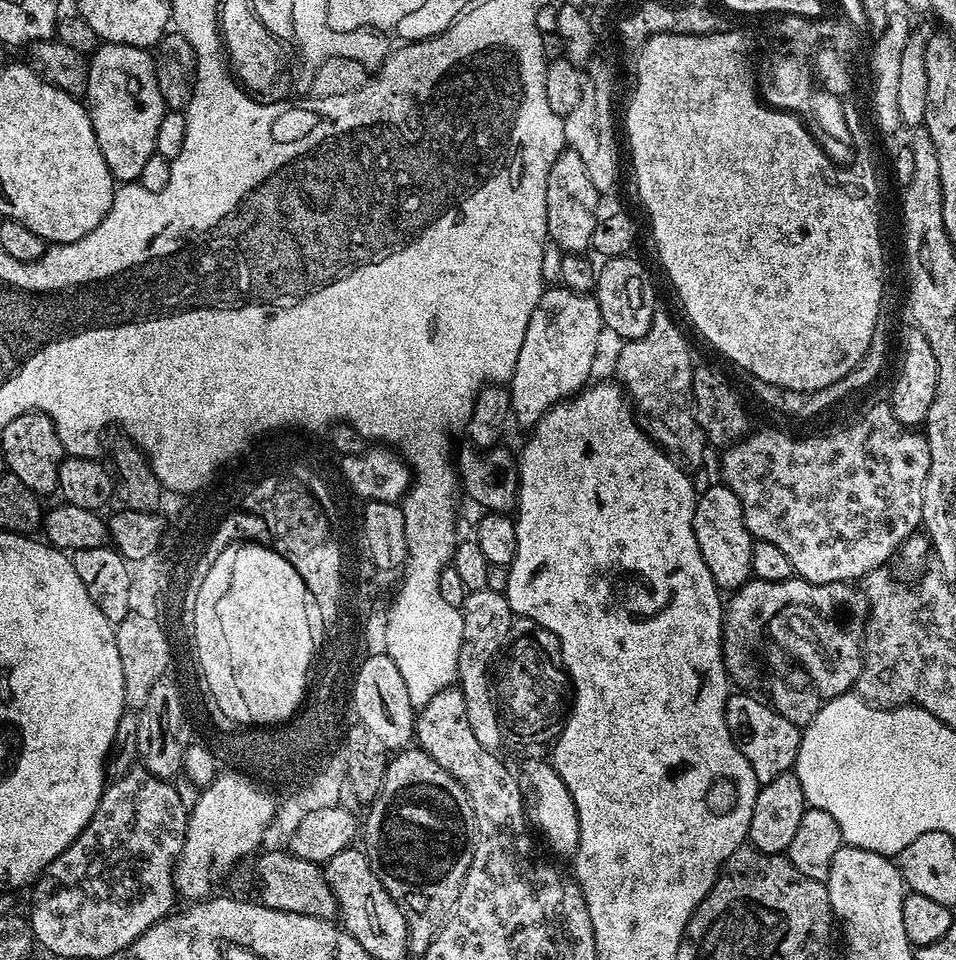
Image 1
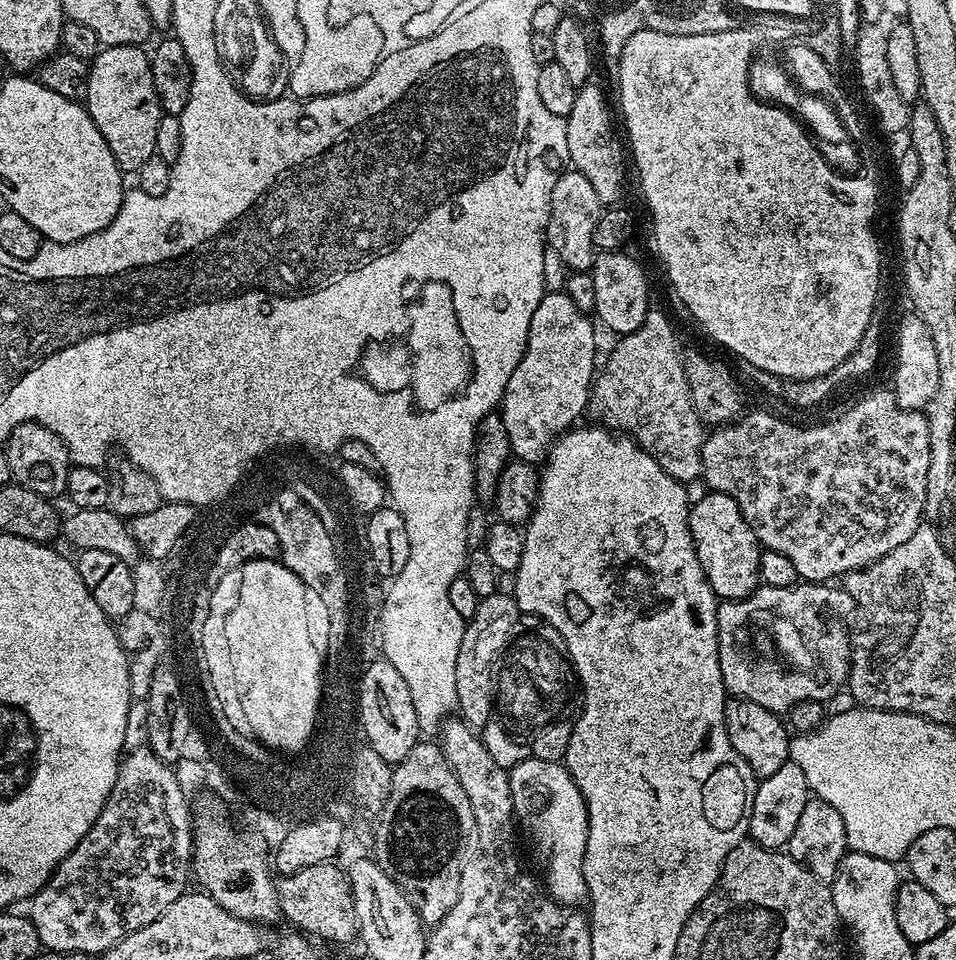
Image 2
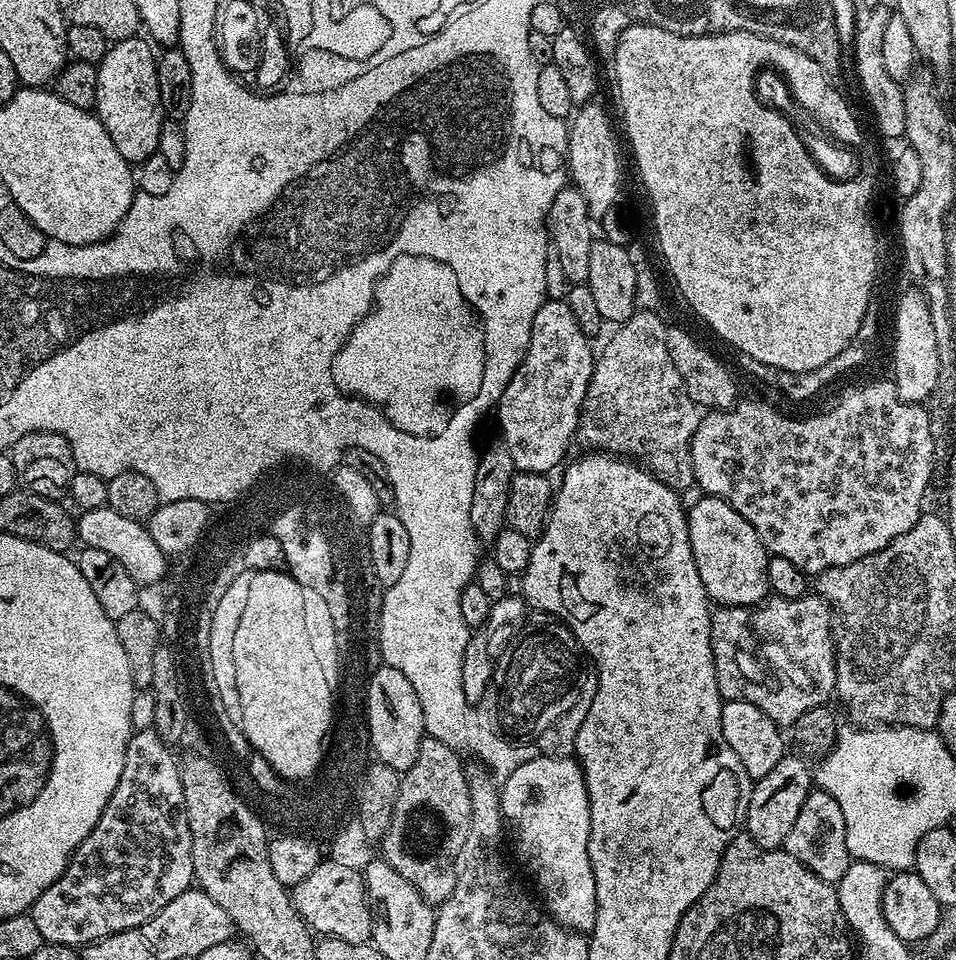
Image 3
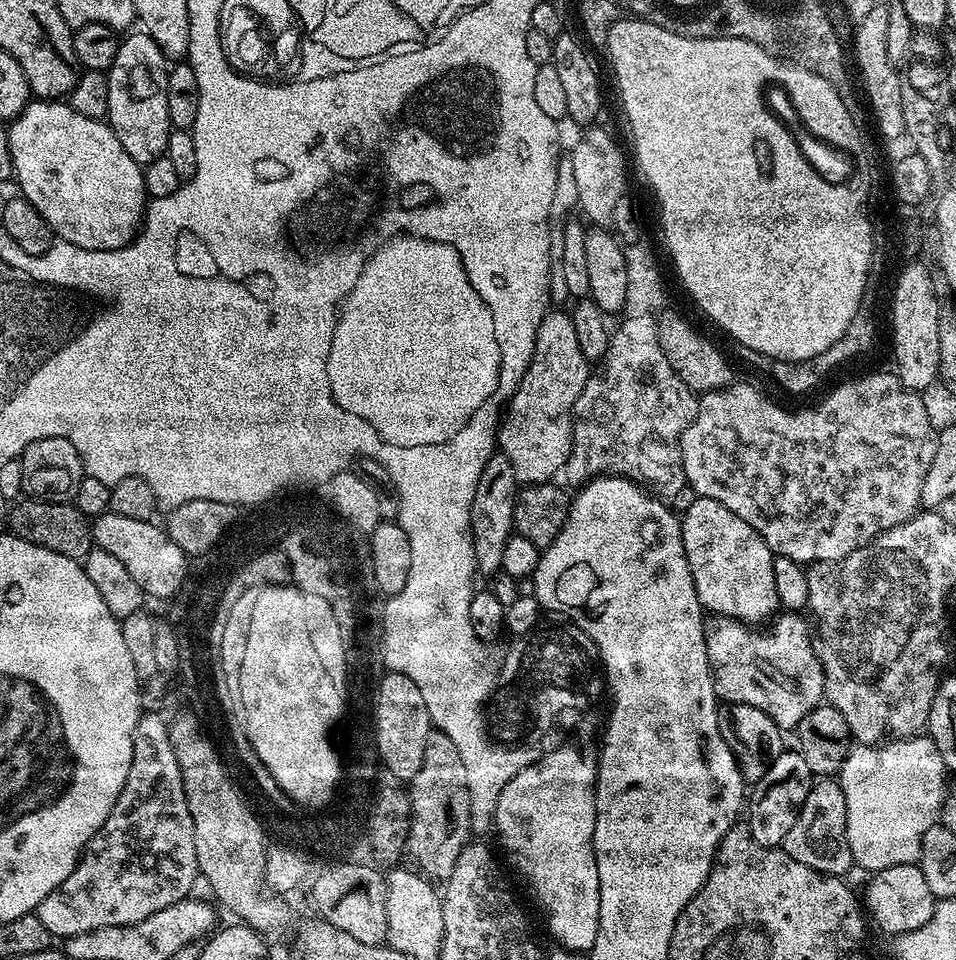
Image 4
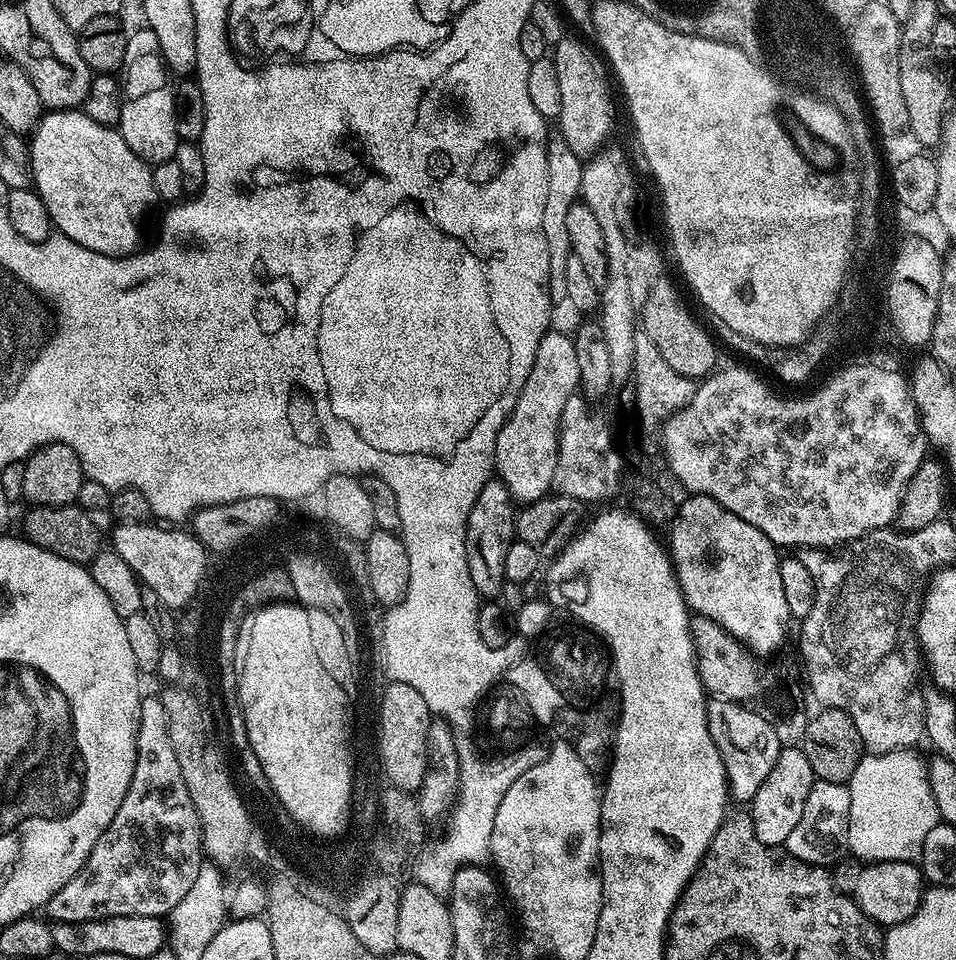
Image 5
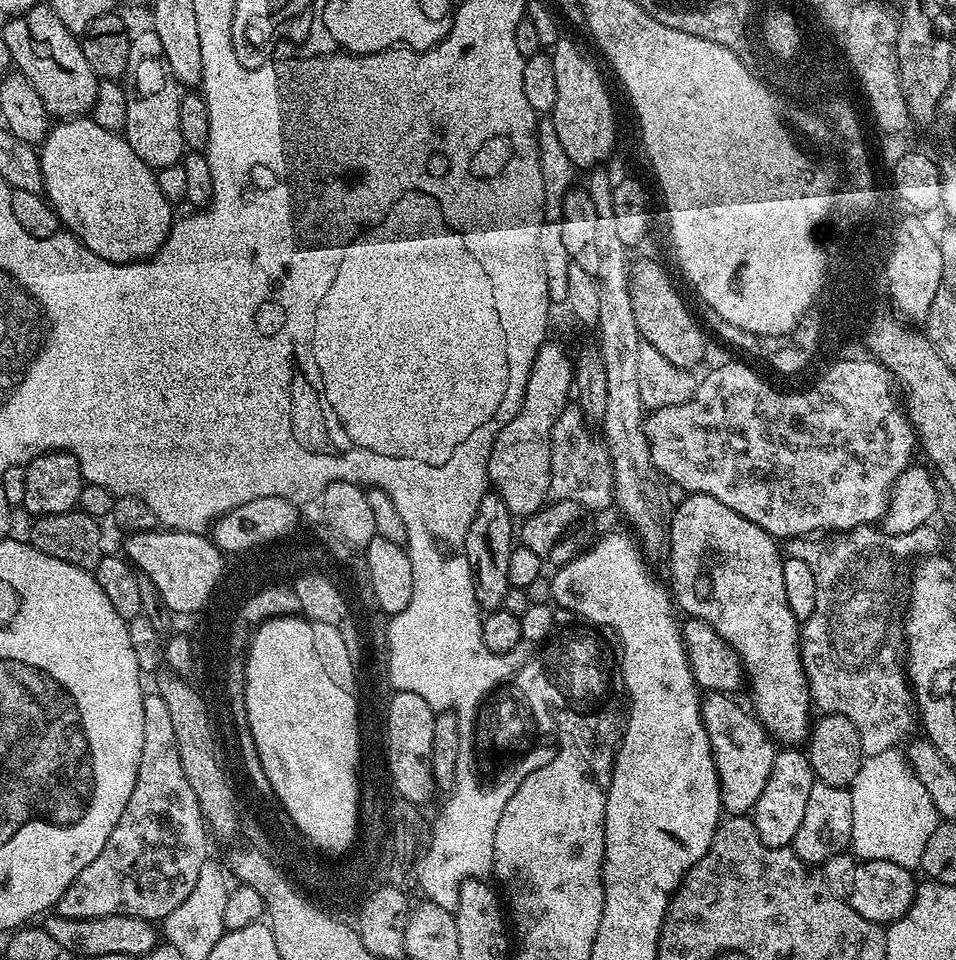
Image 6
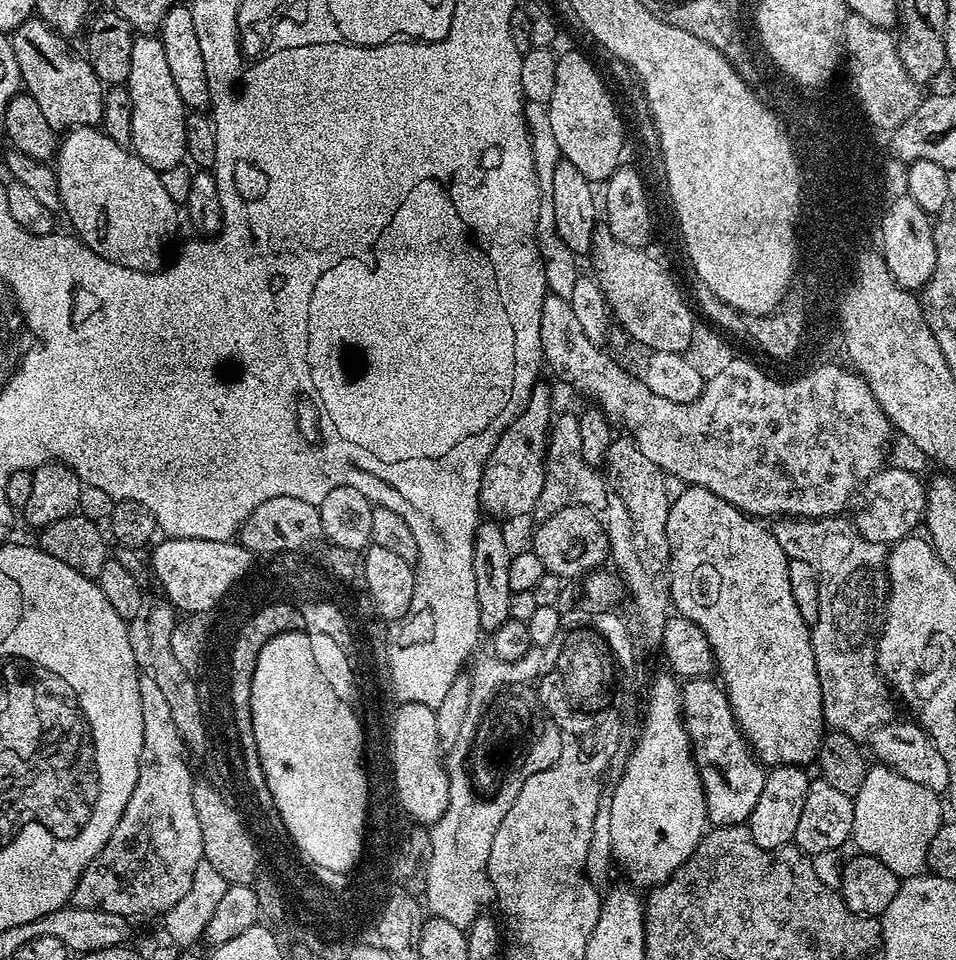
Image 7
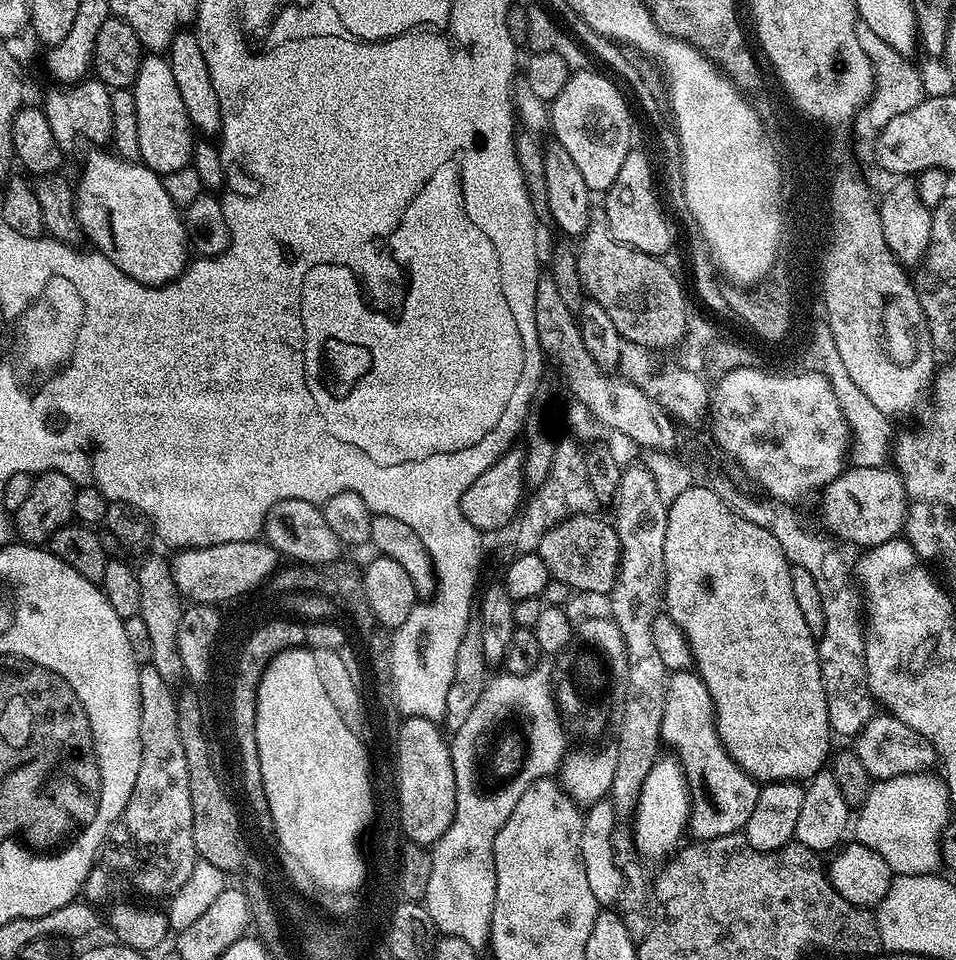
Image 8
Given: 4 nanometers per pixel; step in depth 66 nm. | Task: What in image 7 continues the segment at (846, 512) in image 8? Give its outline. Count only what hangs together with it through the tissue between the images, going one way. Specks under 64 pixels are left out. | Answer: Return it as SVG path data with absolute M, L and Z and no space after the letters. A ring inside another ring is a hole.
M885 466L870 477L863 492L868 499L868 508L854 516L856 529L860 531L862 538L891 546L902 538L913 535L919 529L916 528L919 524L921 527L928 493L925 481L920 481L910 469Z

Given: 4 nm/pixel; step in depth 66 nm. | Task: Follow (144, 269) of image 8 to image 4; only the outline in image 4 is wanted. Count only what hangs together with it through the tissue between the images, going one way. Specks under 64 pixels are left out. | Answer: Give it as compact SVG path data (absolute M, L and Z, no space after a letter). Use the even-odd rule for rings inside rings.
M36 98L25 106L22 115L16 117L15 120L7 125L7 129L8 149L12 159L12 176L14 180L20 183L20 188L18 188L19 195L30 201L34 206L34 210L38 210L38 214L42 214L42 218L46 218L46 222L52 228L53 233L63 243L73 244L86 250L114 250L115 248L125 248L127 244L136 239L146 207L144 169L138 162L134 162L134 158L130 158L130 154L126 154L126 150L122 150L122 142L118 142L118 138L112 133L111 128L108 127L104 120L86 118L82 114L75 112L71 103L68 102L53 102Z

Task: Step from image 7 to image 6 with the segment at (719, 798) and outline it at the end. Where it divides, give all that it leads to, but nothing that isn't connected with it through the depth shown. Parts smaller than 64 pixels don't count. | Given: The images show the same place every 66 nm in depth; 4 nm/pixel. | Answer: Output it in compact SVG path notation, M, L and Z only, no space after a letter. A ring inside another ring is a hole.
M708 692L703 697L700 713L720 779L723 811L728 814L748 814L758 802L758 794L762 794L766 787L766 778L770 778L770 766L774 766L778 748L755 715L745 705L744 709L732 699L731 695L723 692Z

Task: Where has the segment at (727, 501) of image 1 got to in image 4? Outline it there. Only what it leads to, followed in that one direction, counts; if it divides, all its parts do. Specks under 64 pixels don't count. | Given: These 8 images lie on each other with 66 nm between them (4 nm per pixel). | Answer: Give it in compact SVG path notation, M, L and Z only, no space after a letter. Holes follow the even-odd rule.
M705 496L693 501L693 504L680 516L680 533L701 608L718 616L741 620L743 624L749 626L763 625L760 624L763 620L771 621L780 608L778 594L774 591L774 553L749 524L742 522L738 514L726 510L722 502L714 502Z

